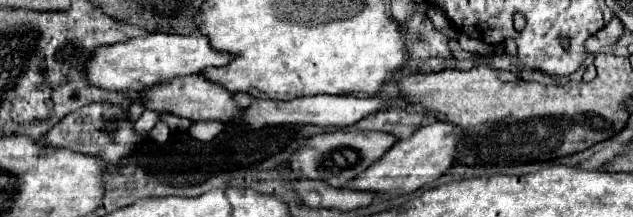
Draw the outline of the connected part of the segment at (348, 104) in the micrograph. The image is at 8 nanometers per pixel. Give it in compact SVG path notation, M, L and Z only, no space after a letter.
M308 96L308 98L296 98L290 102L274 102L274 100L254 100L244 110L242 124L250 128L262 128L262 126L276 126L276 124L314 124L314 126L352 126L358 120L380 112L382 108L390 108L392 102L382 96Z

